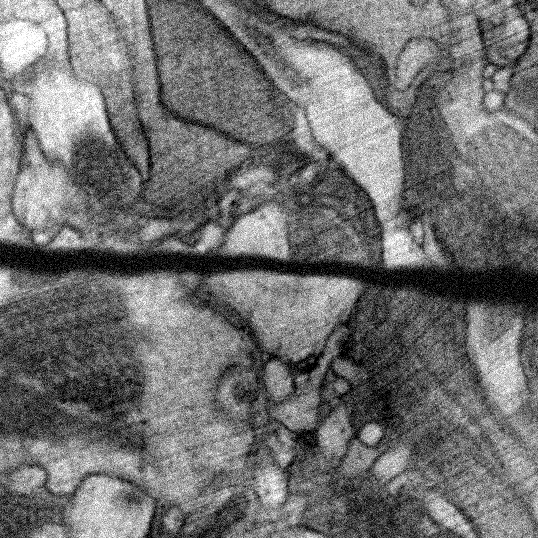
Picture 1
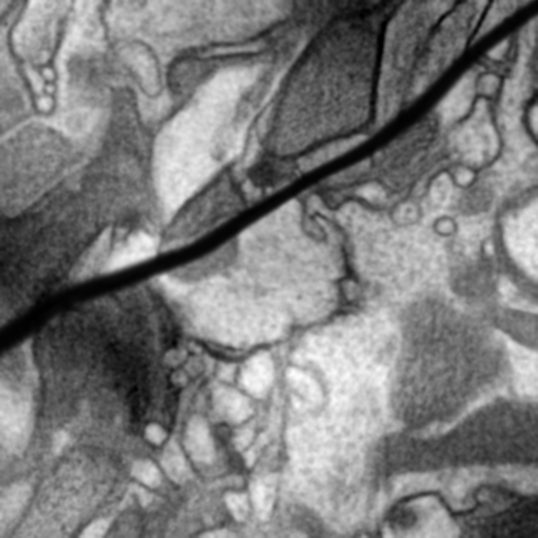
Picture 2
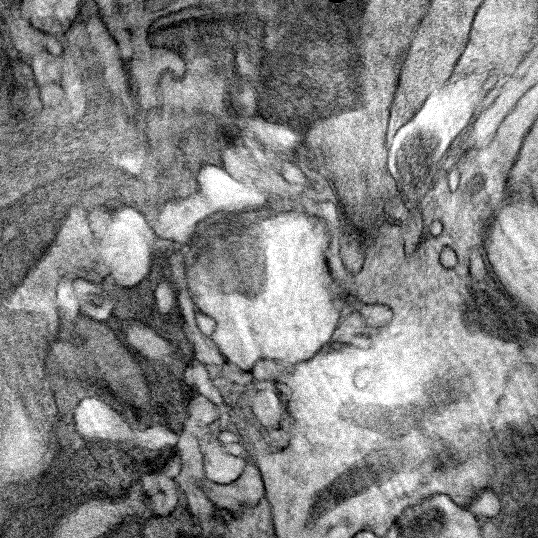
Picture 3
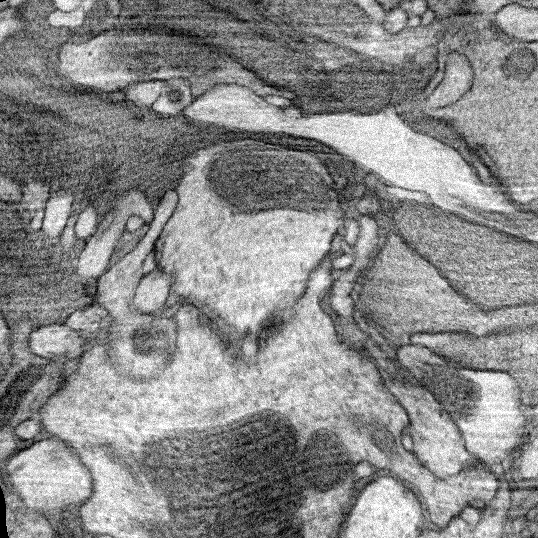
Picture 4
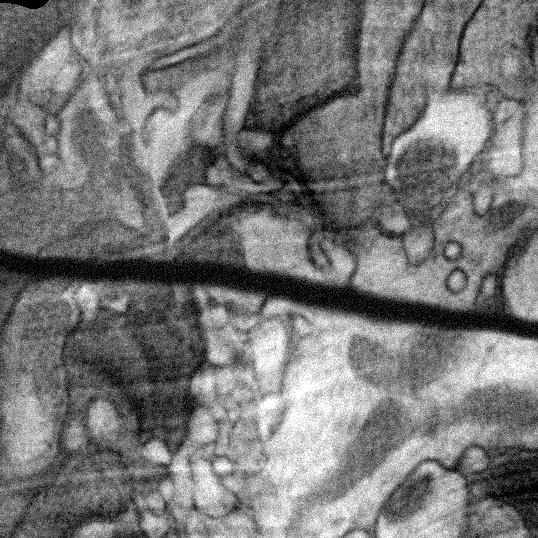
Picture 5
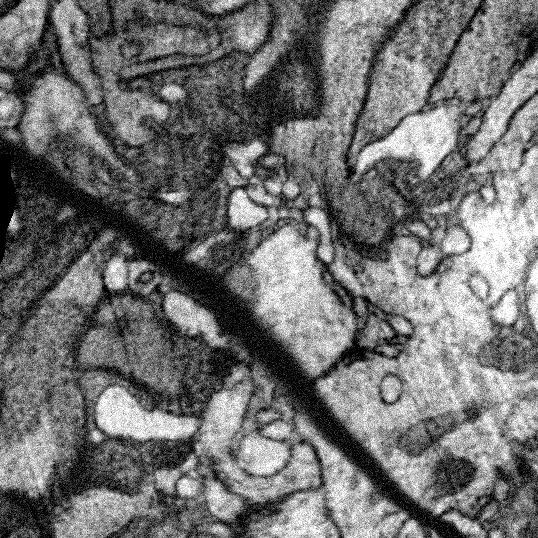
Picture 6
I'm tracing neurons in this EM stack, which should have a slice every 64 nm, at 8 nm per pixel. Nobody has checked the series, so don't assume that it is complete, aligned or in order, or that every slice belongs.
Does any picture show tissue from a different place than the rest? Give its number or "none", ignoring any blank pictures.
none

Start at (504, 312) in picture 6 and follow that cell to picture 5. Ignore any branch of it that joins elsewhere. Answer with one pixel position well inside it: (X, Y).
(488, 288)

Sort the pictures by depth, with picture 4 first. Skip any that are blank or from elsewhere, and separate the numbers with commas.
4, 1, 2, 5, 3, 6

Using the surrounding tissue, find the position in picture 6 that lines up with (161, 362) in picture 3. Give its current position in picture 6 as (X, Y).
(195, 331)

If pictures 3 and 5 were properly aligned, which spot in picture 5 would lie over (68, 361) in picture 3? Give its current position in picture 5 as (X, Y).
(85, 350)

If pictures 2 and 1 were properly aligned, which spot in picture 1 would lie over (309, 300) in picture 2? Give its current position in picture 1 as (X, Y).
(233, 296)

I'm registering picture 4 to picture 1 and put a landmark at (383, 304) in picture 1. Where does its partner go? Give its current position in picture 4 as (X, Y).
(170, 156)

